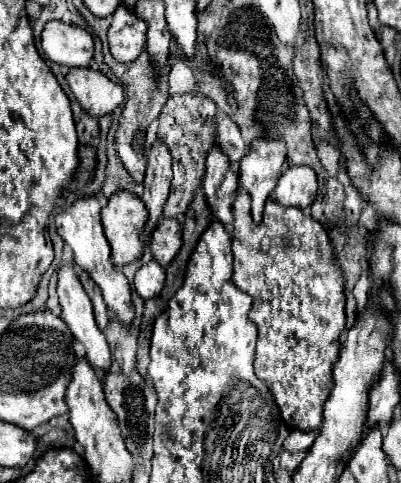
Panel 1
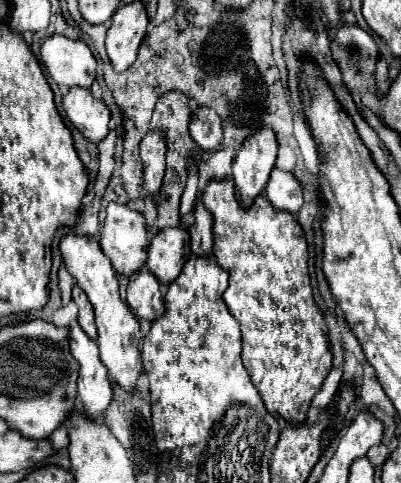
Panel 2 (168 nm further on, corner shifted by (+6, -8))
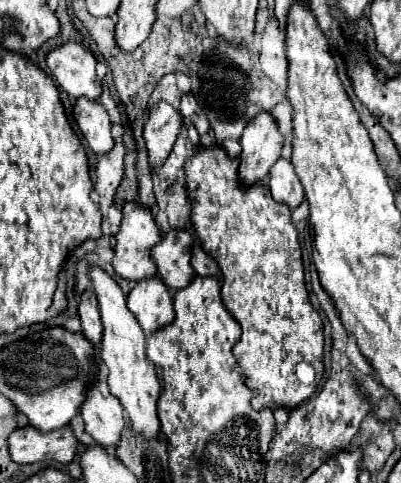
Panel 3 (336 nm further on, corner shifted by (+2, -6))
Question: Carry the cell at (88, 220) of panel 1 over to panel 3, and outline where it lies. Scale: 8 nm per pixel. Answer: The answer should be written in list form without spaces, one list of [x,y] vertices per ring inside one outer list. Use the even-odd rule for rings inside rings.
[[[90,264],[88,276],[90,276],[92,288],[96,292],[98,308],[100,308],[100,316],[102,316],[102,324],[104,324],[100,358],[102,358],[104,366],[108,368],[110,392],[122,402],[122,406],[132,422],[134,432],[140,432],[146,438],[156,438],[156,436],[160,436],[160,420],[156,414],[160,382],[156,376],[156,368],[150,364],[150,360],[146,358],[146,352],[144,352],[144,346],[146,346],[144,330],[140,328],[134,314],[128,310],[122,288],[104,268]]]

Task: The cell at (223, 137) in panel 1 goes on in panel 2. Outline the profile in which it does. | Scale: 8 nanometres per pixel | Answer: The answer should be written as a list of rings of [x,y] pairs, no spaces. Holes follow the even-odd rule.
[[[198,106],[190,116],[190,136],[202,150],[218,150],[222,146],[222,120],[206,106]]]

